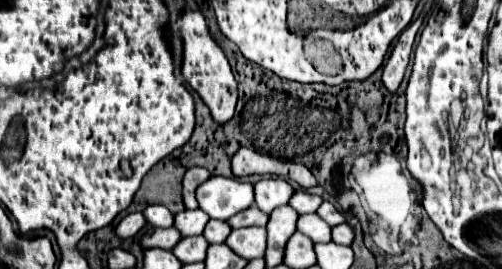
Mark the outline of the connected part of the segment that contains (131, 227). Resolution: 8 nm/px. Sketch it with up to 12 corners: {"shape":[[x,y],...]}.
{"shape":[[130,213],[118,223],[120,239],[134,237],[144,225],[144,213]]}

